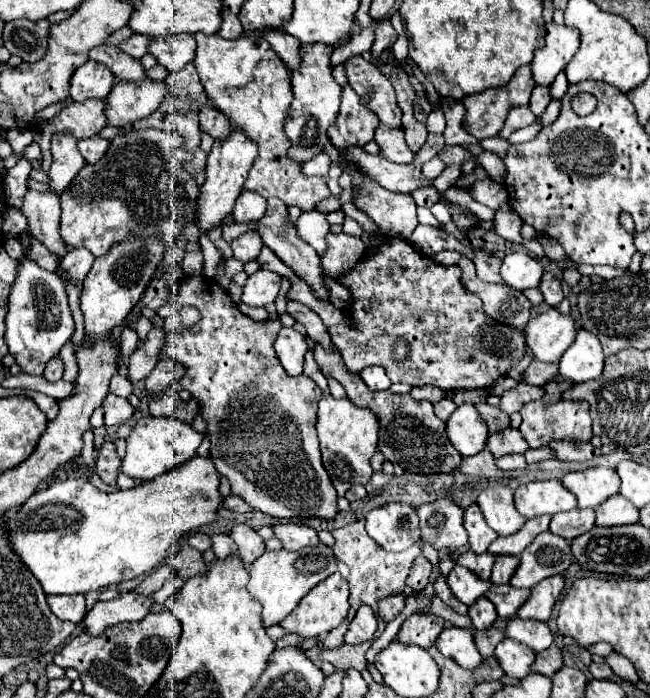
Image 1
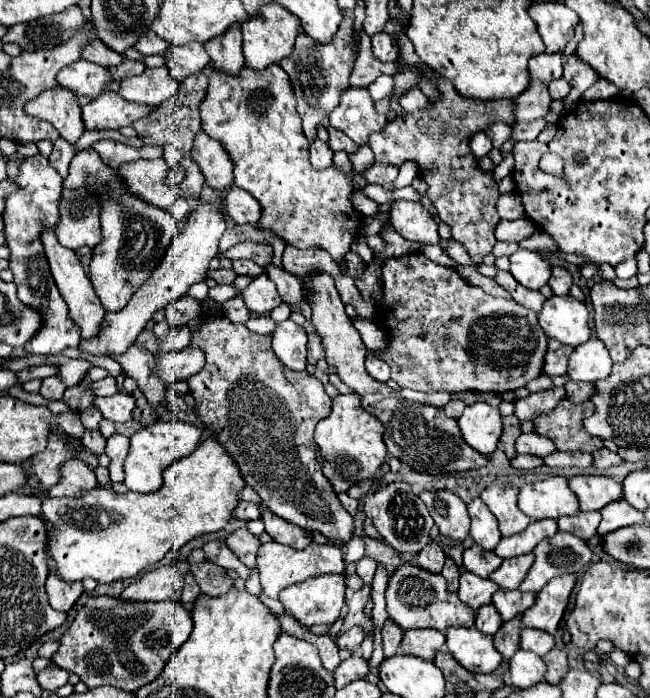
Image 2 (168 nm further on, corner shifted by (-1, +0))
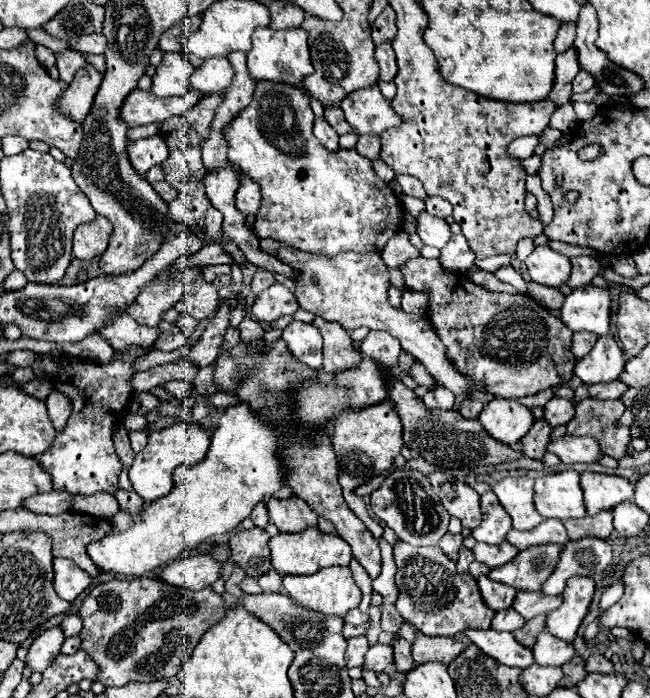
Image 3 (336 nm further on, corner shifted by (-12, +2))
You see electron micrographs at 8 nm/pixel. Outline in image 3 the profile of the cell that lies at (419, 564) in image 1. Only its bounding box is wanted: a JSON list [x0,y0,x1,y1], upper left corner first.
[440,533,462,561]

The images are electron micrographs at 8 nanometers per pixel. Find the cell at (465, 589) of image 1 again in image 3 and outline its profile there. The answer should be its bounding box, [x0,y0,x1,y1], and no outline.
[478,575,516,611]

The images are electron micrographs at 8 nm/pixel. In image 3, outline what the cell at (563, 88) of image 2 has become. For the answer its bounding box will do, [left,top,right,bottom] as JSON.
[572,71,596,93]

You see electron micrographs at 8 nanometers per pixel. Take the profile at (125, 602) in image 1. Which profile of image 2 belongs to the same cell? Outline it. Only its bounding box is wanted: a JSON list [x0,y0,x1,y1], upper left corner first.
[119,565,183,603]

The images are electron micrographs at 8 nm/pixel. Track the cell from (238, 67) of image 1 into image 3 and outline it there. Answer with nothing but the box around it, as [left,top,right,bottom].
[224,81,404,257]

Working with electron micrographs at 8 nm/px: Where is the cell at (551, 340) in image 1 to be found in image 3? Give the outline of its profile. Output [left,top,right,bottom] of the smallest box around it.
[560,283,612,337]

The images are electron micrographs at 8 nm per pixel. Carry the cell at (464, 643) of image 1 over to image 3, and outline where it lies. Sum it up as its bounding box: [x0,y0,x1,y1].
[466,629,534,669]

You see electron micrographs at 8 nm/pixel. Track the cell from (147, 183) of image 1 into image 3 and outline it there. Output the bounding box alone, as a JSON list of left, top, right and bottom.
[72,215,112,261]

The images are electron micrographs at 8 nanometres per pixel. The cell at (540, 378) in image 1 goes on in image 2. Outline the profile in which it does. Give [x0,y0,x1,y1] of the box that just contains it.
[543,341,573,377]

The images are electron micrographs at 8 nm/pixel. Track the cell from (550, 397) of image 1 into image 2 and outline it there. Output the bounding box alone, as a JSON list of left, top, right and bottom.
[565,381,593,403]

